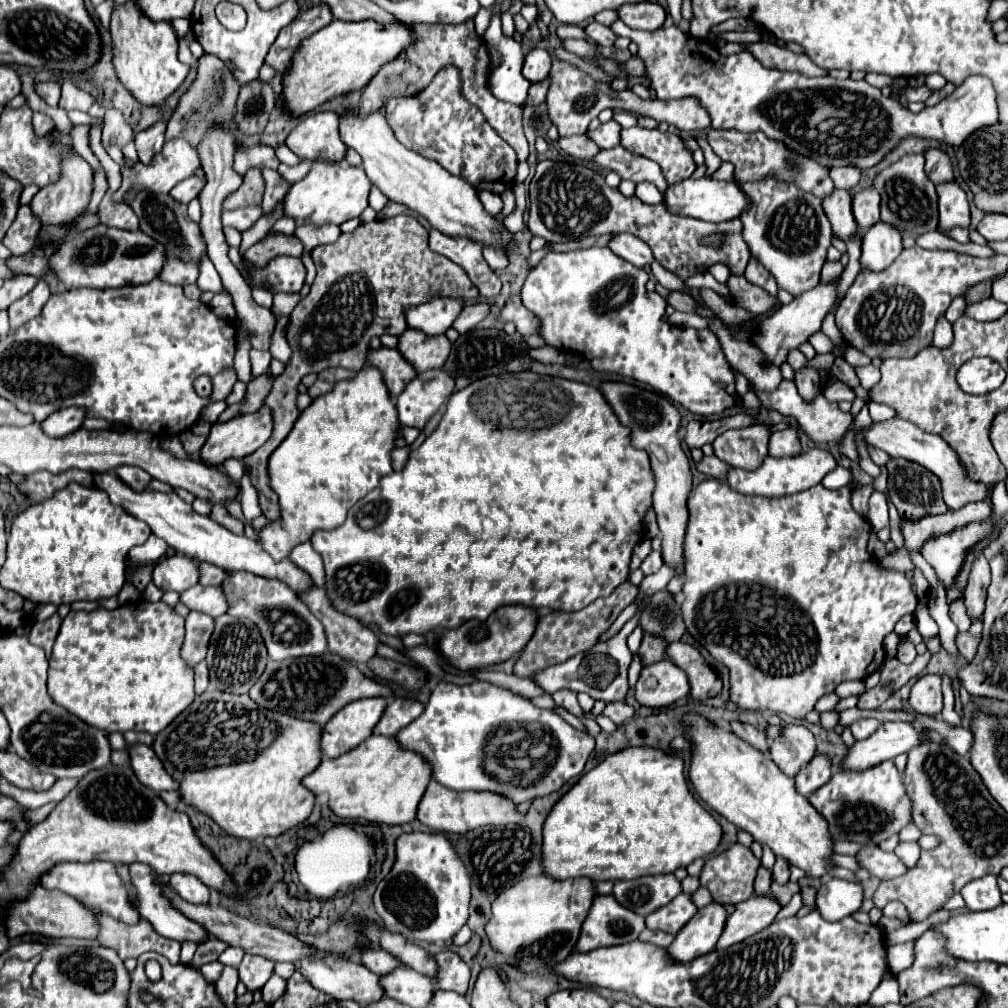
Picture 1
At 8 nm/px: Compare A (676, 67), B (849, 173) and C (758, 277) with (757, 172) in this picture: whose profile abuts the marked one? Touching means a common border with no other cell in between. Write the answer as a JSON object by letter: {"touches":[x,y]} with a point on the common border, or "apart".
{"A":{"touches":[776,140]},"B":{"touches":[831,178]},"C":"apart"}

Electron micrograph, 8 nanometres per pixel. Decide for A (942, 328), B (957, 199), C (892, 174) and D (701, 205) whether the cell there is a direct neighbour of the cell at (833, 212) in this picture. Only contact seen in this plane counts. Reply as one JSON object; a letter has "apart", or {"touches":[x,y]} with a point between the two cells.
{"A":"apart","B":"apart","C":"apart","D":"apart"}

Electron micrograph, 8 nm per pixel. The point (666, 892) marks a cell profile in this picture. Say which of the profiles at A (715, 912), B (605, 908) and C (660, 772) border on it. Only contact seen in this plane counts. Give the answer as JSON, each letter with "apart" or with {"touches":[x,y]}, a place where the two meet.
{"A":"apart","B":{"touches":[626,907]},"C":{"touches":[644,876]}}

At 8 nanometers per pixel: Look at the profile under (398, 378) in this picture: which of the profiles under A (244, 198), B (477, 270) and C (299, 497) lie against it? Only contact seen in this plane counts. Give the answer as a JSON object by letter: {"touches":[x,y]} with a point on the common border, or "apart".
{"A":"apart","B":"apart","C":{"touches":[382,379]}}

